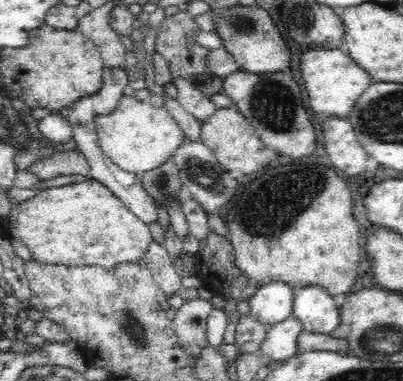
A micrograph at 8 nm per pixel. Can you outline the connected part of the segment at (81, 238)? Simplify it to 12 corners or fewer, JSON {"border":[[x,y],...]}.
{"border":[[93,179],[20,202],[16,228],[49,266],[143,258],[149,225]]}

